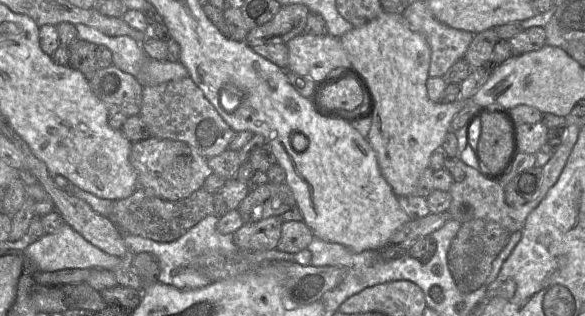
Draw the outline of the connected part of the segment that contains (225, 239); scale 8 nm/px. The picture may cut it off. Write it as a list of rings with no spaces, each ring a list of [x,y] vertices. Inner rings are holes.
[[[208,215],[189,229],[184,235],[172,242],[158,242],[140,235],[126,233],[125,244],[132,254],[147,252],[152,254],[160,266],[158,282],[171,284],[181,290],[198,289],[211,283],[210,279],[192,267],[192,259],[204,250],[215,250],[222,255],[237,255],[241,252],[234,243],[233,234],[221,234],[217,230],[219,217]]]

